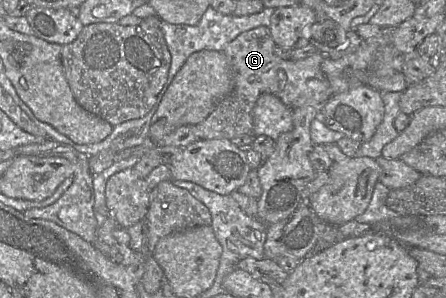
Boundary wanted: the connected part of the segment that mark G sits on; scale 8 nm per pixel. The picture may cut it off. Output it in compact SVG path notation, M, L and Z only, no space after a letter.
M259 26L238 35L228 43L222 51L229 59L234 73L234 88L232 92L223 98L209 114L209 116L197 125L199 140L205 139L229 139L234 140L239 136L255 136L252 112L260 95L268 93L278 97L286 106L295 109L305 105L317 108L322 106L333 95L326 75L321 69L325 56L317 52L301 60L282 59L275 54L276 44L271 36L269 27Z

